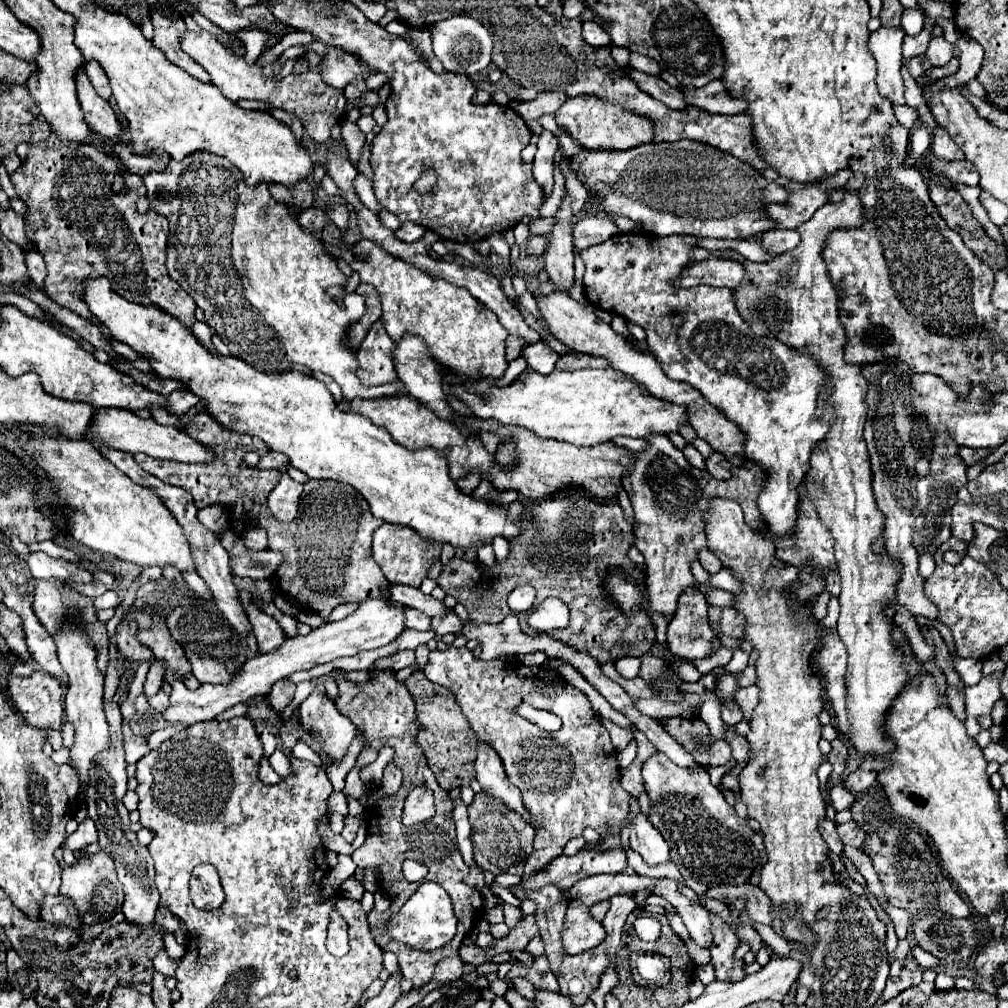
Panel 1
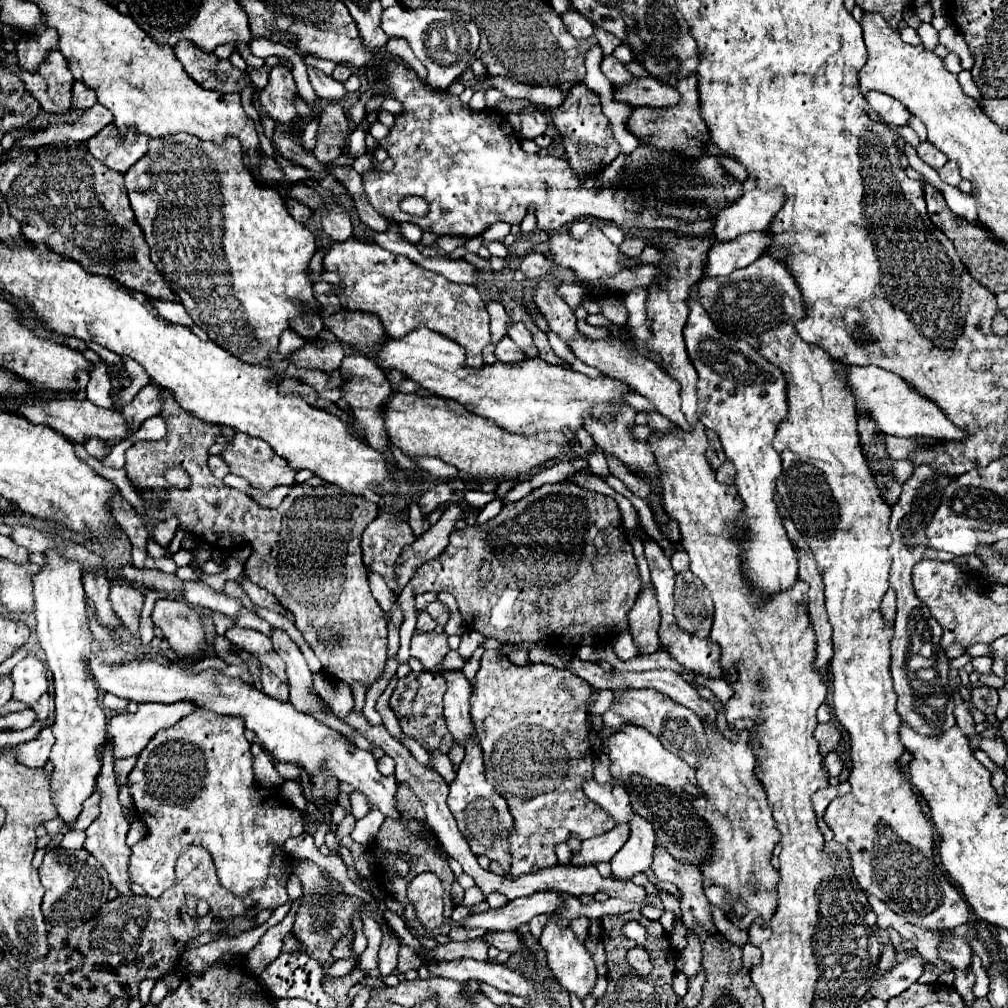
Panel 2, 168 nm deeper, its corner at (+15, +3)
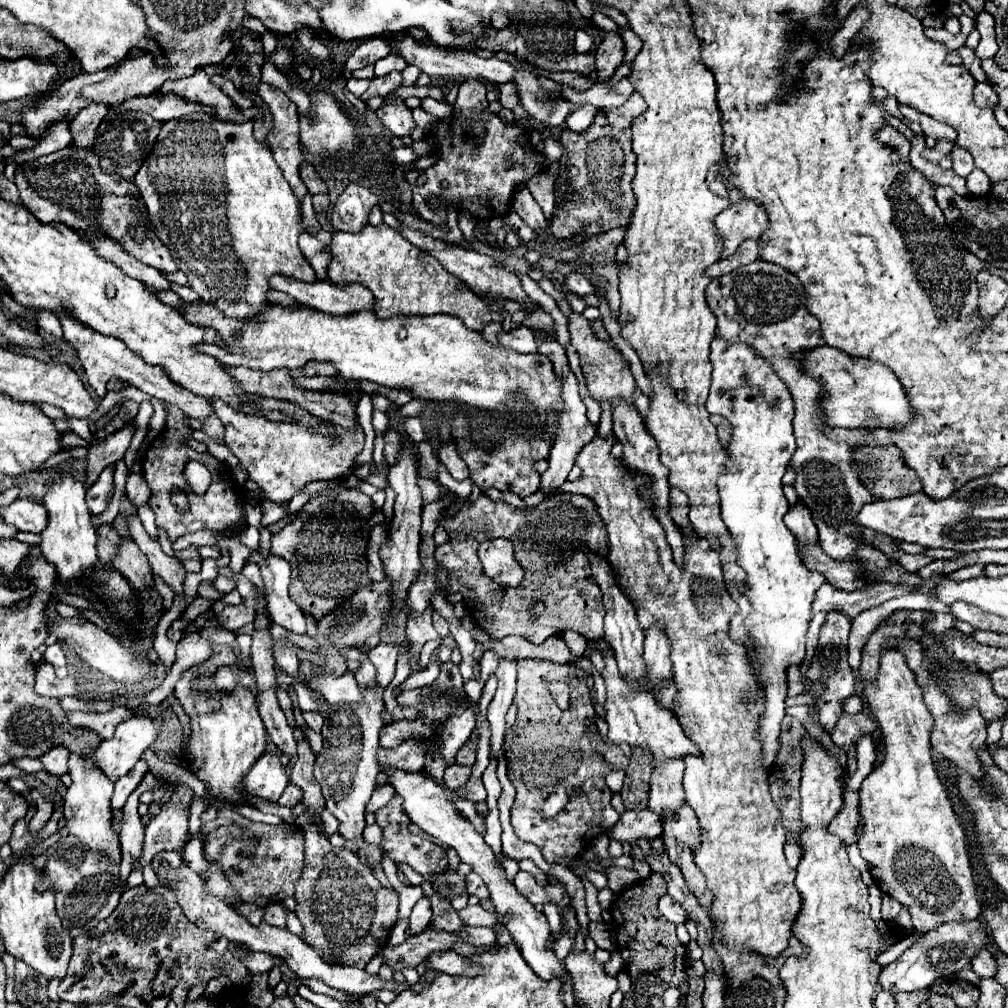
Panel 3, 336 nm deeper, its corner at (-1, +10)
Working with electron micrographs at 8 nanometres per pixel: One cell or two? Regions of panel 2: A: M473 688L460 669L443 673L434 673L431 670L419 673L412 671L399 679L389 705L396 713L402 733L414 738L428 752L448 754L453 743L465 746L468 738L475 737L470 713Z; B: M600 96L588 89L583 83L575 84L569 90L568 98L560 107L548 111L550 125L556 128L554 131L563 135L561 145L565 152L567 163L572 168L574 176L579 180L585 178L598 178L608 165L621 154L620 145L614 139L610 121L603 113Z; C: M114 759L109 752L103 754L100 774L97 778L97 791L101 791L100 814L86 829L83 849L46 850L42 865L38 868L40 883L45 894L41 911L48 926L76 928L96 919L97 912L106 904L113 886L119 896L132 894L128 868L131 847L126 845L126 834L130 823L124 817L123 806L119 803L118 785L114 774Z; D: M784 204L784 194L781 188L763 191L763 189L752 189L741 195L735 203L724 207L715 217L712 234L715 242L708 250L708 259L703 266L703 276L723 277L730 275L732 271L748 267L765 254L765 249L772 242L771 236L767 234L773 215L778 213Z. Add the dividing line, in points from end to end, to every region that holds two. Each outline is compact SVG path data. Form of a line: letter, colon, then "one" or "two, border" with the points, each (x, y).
A: two, border (442, 673), (446, 687), (442, 696), (442, 711), (447, 728), (455, 741)
B: one
C: two, border (83, 849), (85, 848), (101, 864), (107, 873), (111, 885)
D: two, border (766, 232), (744, 232), (729, 240), (715, 242)

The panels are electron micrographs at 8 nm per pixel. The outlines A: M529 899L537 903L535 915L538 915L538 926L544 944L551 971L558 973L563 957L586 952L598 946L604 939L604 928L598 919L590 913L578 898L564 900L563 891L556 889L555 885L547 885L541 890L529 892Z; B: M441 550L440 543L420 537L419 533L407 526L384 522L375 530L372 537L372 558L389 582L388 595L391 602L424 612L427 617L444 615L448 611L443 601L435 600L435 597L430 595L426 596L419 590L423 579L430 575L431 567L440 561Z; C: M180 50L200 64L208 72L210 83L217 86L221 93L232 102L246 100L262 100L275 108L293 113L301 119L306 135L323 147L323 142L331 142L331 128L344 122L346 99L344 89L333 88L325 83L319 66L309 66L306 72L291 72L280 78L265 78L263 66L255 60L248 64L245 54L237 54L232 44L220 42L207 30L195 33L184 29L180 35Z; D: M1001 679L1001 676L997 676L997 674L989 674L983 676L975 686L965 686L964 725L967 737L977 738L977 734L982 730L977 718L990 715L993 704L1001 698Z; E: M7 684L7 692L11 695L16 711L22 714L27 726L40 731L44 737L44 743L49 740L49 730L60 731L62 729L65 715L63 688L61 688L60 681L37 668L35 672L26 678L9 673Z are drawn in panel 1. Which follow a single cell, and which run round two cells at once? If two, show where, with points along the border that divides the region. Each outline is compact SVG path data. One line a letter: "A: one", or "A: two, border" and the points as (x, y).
A: two, border (568, 901), (563, 918), (561, 941), (567, 954)
B: two, border (389, 583), (398, 582), (418, 588)
C: one
D: one
E: one

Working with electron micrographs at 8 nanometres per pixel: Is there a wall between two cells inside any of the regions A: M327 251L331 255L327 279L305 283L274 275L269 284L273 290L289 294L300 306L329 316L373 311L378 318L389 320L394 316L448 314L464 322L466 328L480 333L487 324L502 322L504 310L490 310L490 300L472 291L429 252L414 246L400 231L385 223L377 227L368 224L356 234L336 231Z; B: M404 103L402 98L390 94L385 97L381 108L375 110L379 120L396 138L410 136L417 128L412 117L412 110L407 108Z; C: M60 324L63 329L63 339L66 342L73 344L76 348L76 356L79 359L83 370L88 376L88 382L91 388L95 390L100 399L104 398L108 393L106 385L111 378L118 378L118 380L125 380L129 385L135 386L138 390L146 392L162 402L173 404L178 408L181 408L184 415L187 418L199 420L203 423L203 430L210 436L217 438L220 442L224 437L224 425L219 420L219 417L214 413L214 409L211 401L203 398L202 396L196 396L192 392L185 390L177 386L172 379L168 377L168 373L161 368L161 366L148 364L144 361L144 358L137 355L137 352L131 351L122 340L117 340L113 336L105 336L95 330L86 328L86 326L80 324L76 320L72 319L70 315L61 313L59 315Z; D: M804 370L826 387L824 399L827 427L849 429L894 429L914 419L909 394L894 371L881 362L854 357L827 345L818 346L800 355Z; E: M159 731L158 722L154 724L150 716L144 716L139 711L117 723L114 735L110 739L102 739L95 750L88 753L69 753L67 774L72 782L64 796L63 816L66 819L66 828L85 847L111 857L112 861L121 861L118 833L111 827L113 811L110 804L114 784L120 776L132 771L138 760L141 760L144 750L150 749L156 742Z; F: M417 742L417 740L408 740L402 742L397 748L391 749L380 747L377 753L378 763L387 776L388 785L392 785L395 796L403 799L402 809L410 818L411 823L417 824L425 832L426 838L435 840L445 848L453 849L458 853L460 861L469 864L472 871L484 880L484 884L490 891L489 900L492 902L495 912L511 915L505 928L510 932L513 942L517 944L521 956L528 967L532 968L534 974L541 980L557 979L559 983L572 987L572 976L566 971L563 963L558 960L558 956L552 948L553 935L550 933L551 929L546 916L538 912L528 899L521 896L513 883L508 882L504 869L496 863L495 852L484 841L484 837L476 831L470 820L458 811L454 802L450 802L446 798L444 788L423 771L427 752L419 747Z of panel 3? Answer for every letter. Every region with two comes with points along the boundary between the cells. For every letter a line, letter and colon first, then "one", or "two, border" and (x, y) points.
A: two, border (327, 279), (340, 286), (351, 283), (363, 285), (374, 297), (373, 311)
B: one
C: one
D: one
E: two, border (93, 751), (90, 758), (115, 782)
F: two, border (382, 768), (390, 766), (399, 767), (406, 771), (422, 771)

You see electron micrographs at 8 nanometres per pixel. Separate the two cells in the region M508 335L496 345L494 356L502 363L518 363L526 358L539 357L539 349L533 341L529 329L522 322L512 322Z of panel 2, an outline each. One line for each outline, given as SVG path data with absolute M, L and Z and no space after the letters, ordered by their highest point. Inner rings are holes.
M512 322L507 331L507 337L511 337L526 358L539 357L539 349L536 347L529 329L522 322Z
M503 337L503 339L496 345L494 350L494 356L497 361L502 363L518 363L518 361L524 361L526 355L522 353L522 350L516 346L516 343L512 341L511 337Z

